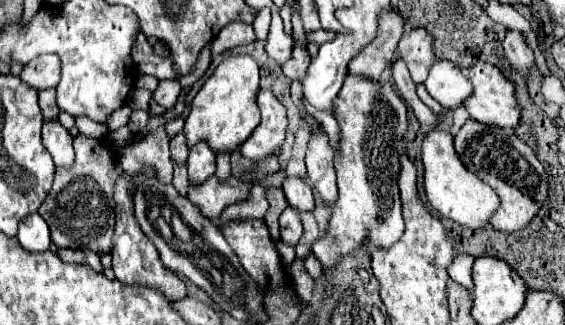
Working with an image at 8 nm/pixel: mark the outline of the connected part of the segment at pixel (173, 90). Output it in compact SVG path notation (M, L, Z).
M161 81L153 99L163 105L165 109L173 109L175 107L175 101L177 101L177 95L181 93L181 85L179 81Z

